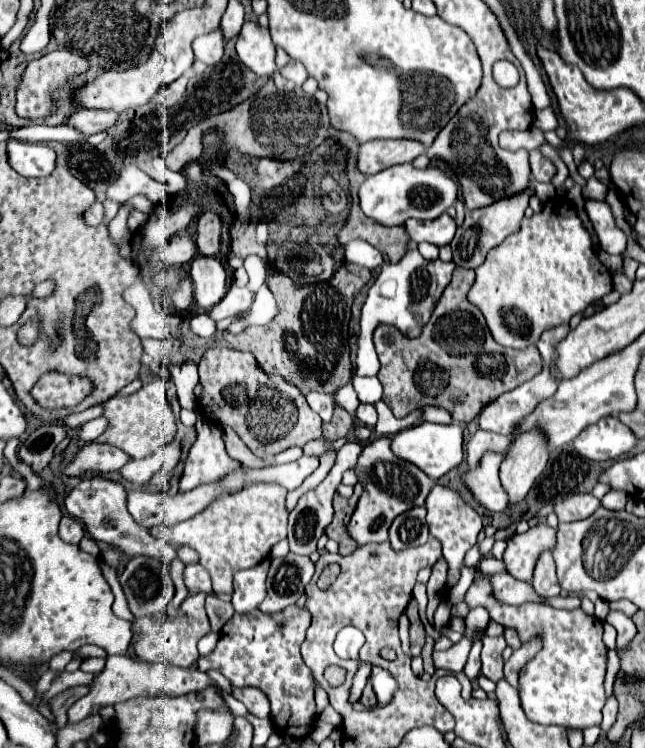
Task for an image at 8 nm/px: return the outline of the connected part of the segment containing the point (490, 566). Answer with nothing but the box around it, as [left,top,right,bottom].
[479,557,506,574]

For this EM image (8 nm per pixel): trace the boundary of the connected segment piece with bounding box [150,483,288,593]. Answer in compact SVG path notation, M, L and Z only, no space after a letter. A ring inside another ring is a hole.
M252 483L252 485L248 485L246 491L240 491L238 495L216 499L214 503L210 503L210 507L206 507L204 511L200 511L198 515L194 515L186 521L178 521L176 525L158 525L158 527L152 527L150 533L156 539L162 539L164 543L168 543L172 549L182 547L182 545L194 549L200 557L200 565L204 565L212 575L214 593L233 593L234 573L240 569L254 567L256 563L266 559L270 549L274 547L274 543L278 543L280 539L286 537L288 511L284 507L284 501L286 501L284 487L272 485L272 483Z

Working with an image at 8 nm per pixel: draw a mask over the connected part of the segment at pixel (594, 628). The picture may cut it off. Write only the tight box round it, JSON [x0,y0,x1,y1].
[466,577,606,729]

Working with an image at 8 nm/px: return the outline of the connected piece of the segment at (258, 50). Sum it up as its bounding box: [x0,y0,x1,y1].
[236,23,276,77]

